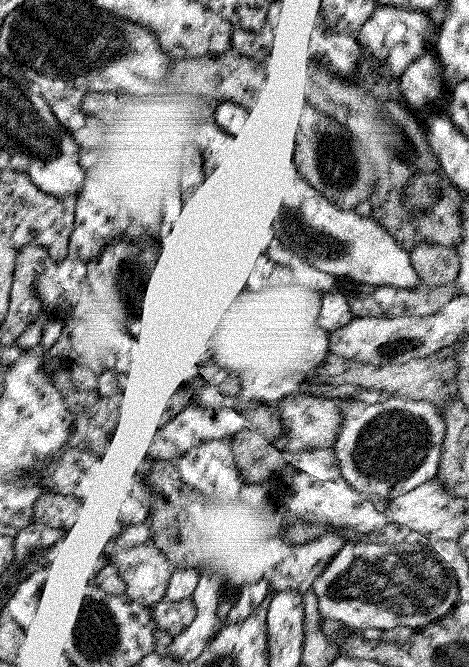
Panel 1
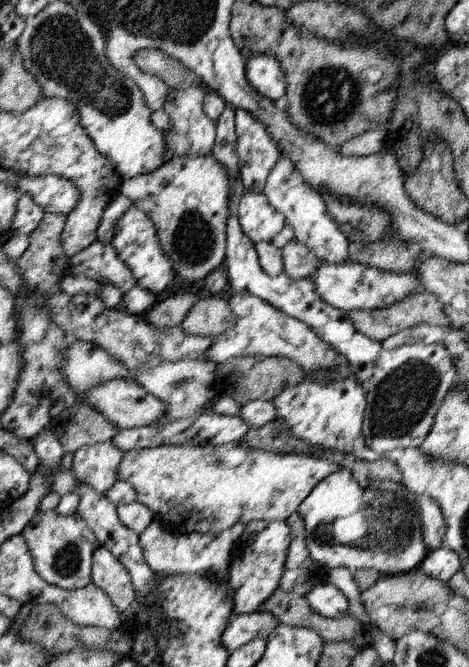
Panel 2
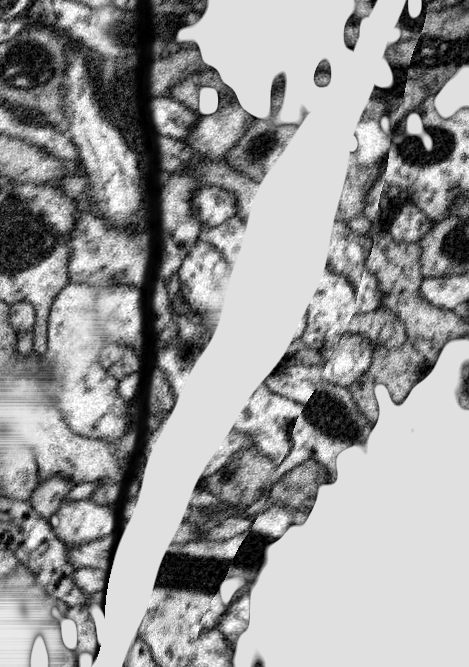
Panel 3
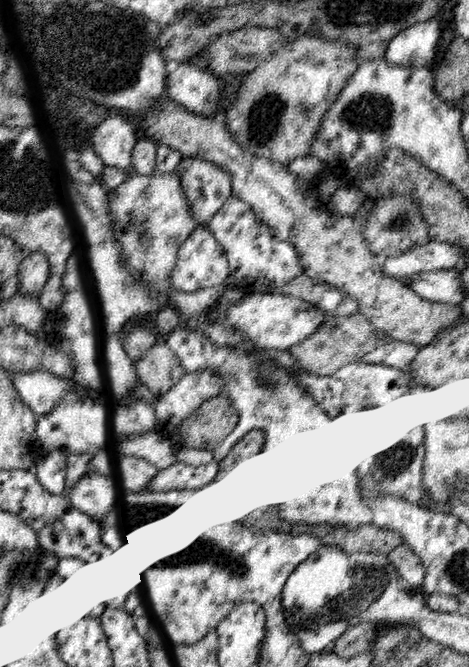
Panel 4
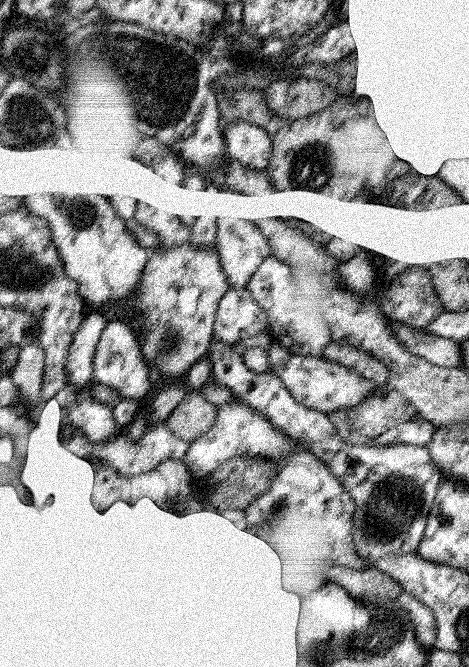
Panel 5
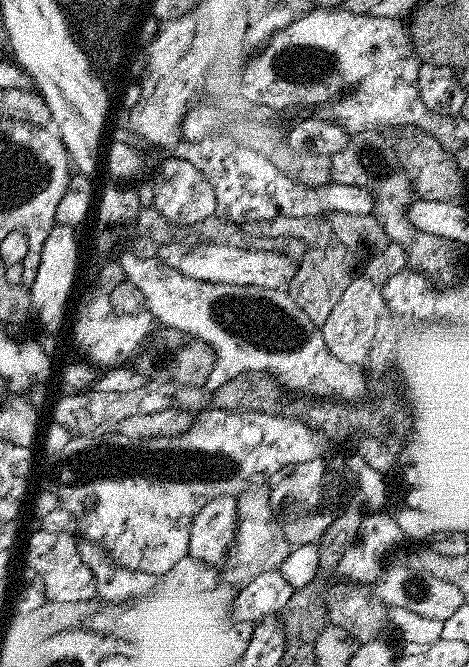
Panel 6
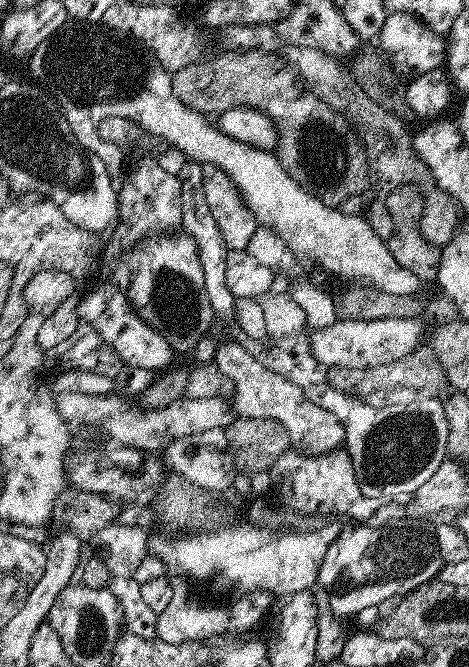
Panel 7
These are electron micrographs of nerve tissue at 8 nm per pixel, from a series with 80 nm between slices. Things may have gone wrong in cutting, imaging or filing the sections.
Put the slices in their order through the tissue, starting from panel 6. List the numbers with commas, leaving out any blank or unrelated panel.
6, 3, 4, 5, 2, 7, 1

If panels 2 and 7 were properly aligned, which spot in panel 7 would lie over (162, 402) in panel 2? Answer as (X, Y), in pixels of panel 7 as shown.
(180, 473)

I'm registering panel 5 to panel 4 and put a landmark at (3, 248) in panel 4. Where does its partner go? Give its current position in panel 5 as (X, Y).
(1, 334)

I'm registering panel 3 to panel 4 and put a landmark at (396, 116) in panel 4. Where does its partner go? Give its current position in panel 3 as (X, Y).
(457, 150)

